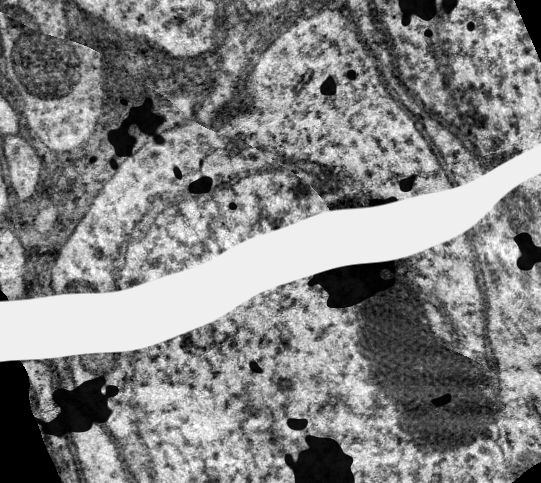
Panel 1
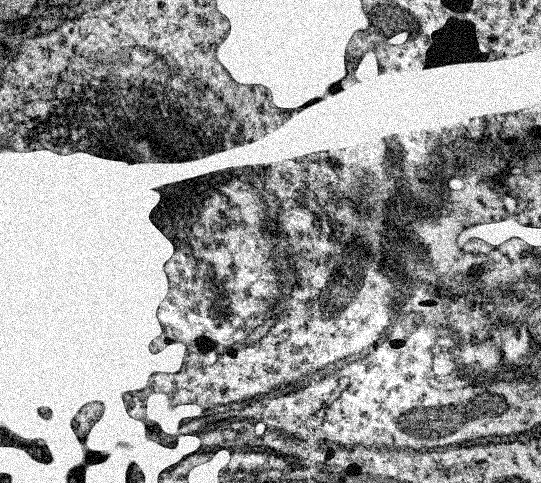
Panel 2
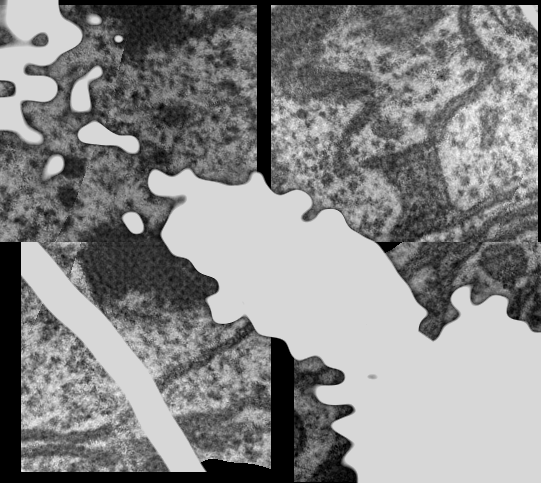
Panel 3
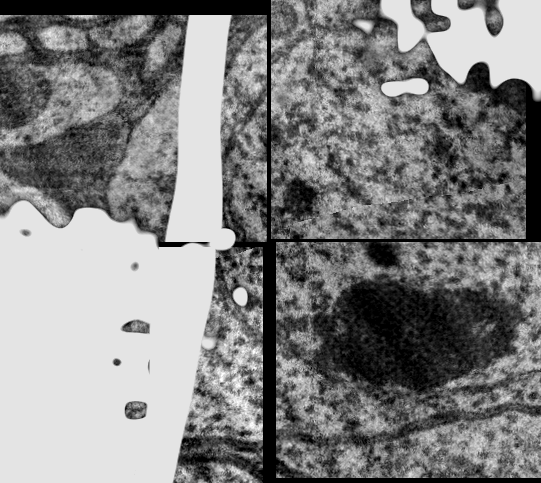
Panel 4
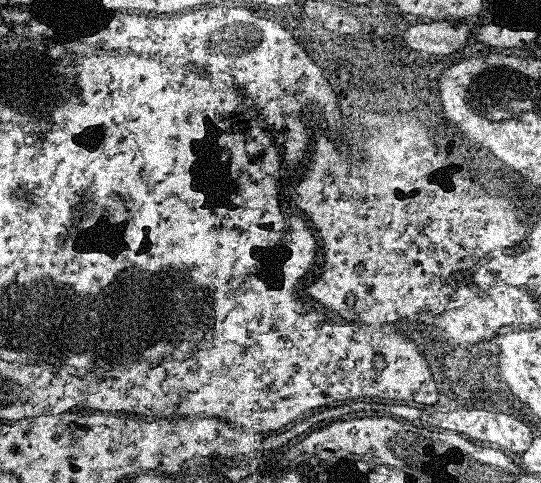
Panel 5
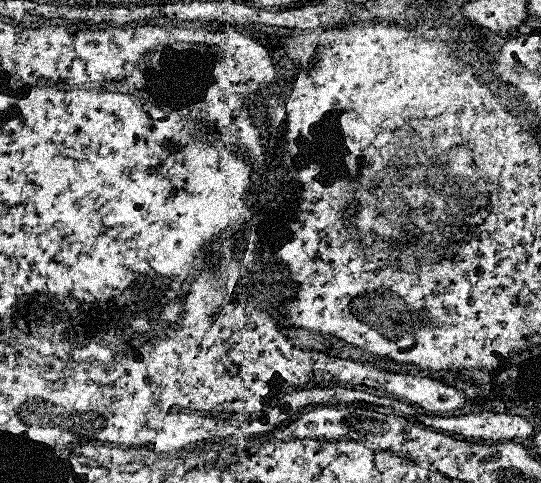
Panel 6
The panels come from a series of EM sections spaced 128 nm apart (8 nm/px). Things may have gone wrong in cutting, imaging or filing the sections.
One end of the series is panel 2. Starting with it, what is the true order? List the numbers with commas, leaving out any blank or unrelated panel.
2, 6, 5, 3, 1, 4

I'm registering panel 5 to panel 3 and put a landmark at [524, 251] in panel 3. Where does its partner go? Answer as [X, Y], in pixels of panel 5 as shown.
[226, 36]

